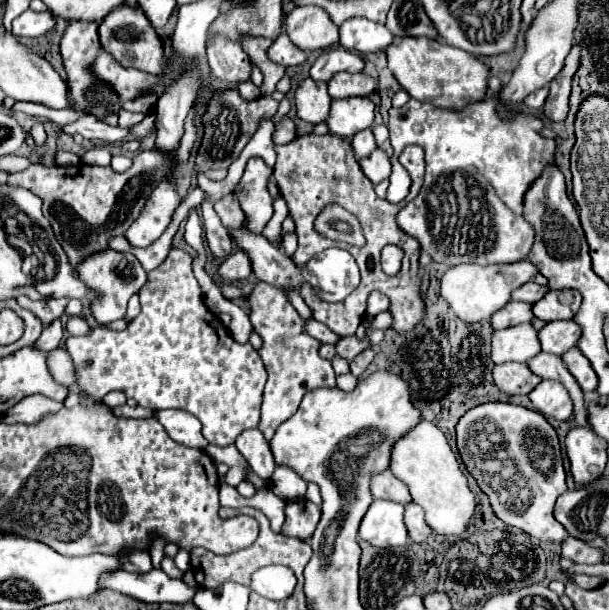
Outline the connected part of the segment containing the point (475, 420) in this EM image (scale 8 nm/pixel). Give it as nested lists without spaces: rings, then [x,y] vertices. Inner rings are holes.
[[[483,403],[471,411],[467,411],[457,423],[457,447],[459,455],[467,467],[467,471],[475,477],[481,491],[489,497],[493,513],[507,525],[513,525],[535,539],[547,543],[563,543],[567,539],[565,527],[555,521],[553,505],[555,499],[567,489],[565,487],[565,471],[561,461],[561,449],[557,441],[555,429],[547,423],[547,419],[531,409],[509,405],[509,403]]]

